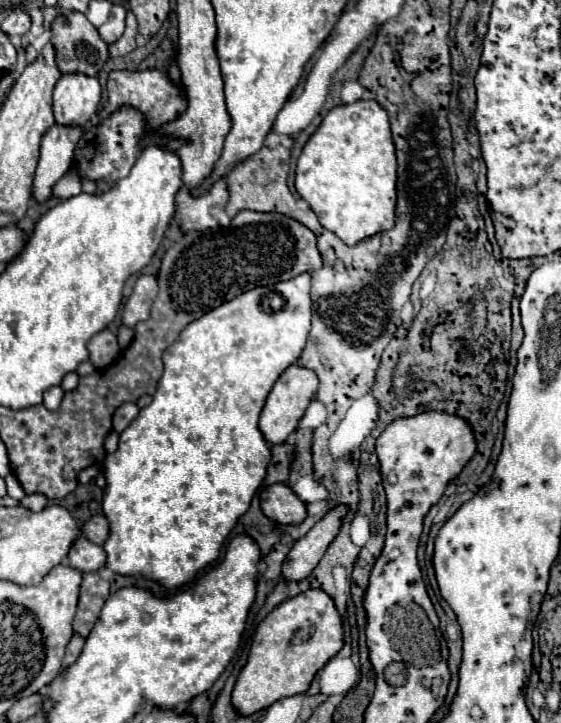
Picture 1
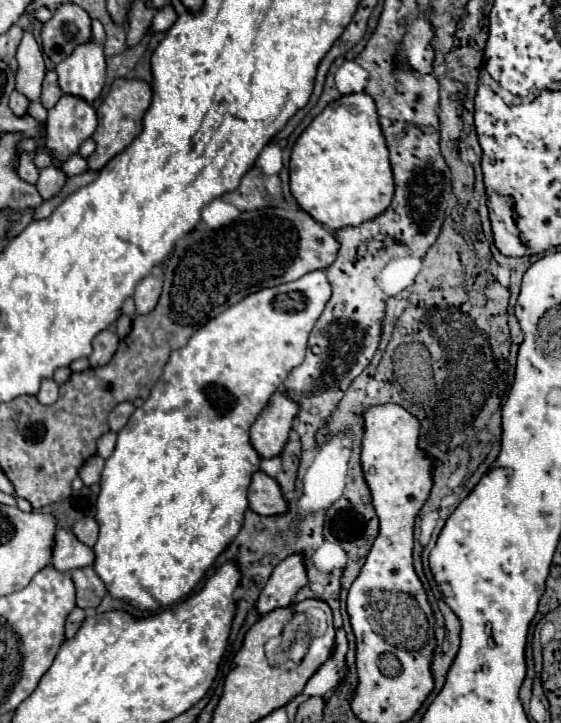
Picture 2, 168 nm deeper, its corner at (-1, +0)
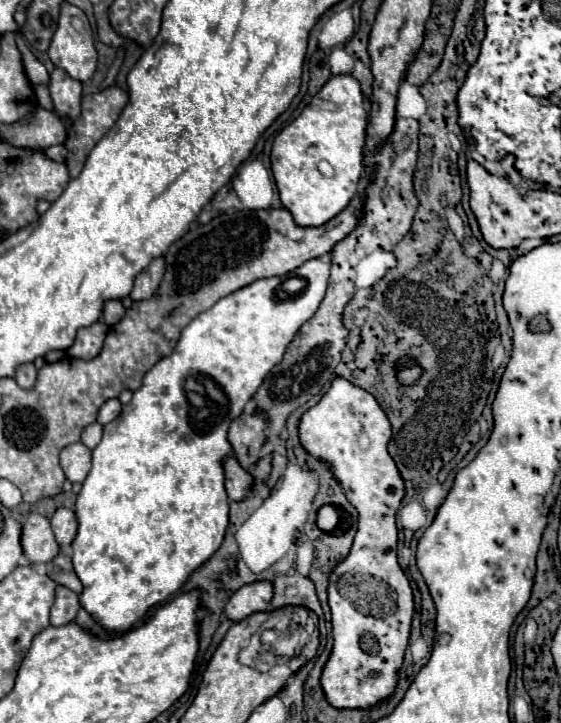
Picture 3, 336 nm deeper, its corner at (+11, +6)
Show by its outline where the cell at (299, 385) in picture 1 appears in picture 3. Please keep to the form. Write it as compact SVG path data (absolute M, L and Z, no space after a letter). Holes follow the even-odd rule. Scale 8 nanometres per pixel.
M243 413L231 423L227 439L233 447L233 455L243 469L249 469L259 461L259 453L265 443L265 427L267 421L259 413Z

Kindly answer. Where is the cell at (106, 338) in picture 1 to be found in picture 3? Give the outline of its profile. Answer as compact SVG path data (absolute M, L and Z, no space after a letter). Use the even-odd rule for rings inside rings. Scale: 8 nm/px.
M101 321L79 329L77 337L75 337L75 343L67 349L67 355L77 357L77 359L93 359L93 357L97 357L101 347L103 347L107 329L109 327L105 323L101 323Z

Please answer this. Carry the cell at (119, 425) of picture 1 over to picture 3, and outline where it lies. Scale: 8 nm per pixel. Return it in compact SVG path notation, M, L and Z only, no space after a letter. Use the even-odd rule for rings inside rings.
M109 399L109 401L105 401L105 405L99 409L97 423L107 425L107 423L111 423L119 413L121 413L121 403L119 403L119 399Z

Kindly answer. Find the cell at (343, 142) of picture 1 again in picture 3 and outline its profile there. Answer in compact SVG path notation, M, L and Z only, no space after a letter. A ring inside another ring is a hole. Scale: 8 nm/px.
M333 75L303 113L275 137L271 147L271 171L281 205L293 215L299 227L319 227L327 223L357 195L363 177L365 127L367 109L359 81L353 75Z

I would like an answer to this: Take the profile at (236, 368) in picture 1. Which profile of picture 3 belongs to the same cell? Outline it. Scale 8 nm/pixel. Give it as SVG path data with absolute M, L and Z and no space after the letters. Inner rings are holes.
M311 259L307 263L303 263L301 267L297 267L295 271L291 271L289 275L283 277L267 277L267 279L257 279L255 283L223 297L221 301L217 301L211 309L199 313L183 331L181 331L181 339L175 347L175 351L161 359L145 377L143 377L143 385L133 391L133 399L131 403L123 405L121 415L111 421L109 425L103 427L103 439L101 443L93 449L93 467L91 473L87 475L87 479L83 481L83 487L77 495L75 501L75 515L77 515L77 523L79 523L79 531L77 537L73 539L73 569L79 577L79 581L83 583L83 591L79 595L81 607L105 629L111 633L121 633L131 629L139 619L145 617L145 613L157 605L163 603L169 595L173 595L175 591L179 591L183 587L183 583L189 579L189 575L201 567L221 545L225 529L229 525L229 497L225 493L225 475L221 469L221 461L231 455L231 445L227 441L227 429L231 425L233 419L237 419L245 407L245 403L253 397L253 393L259 389L261 381L267 377L269 369L273 369L273 365L277 365L289 345L289 341L293 341L297 329L317 311L317 307L323 301L325 289L327 289L327 279L329 279L329 269L331 263L323 261L323 259ZM289 277L301 277L305 281L305 287L297 293L297 295L287 295L281 285L283 281L287 281Z

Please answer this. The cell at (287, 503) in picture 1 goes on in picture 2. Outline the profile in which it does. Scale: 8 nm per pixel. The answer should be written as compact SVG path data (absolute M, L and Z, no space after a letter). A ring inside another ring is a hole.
M263 471L253 475L249 487L249 507L259 515L283 515L289 511L279 483Z

